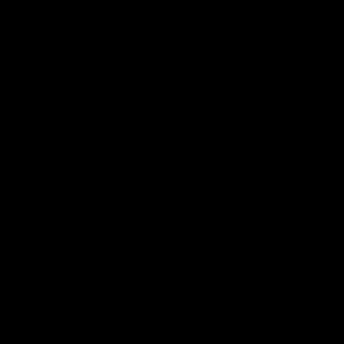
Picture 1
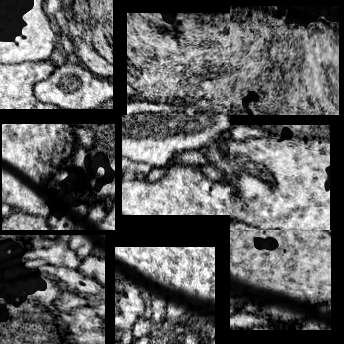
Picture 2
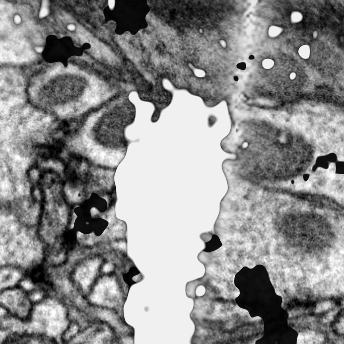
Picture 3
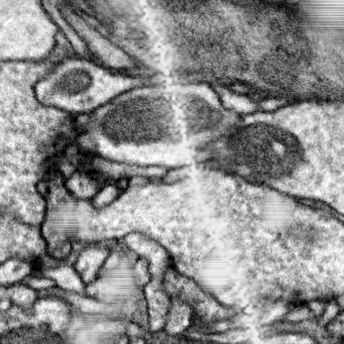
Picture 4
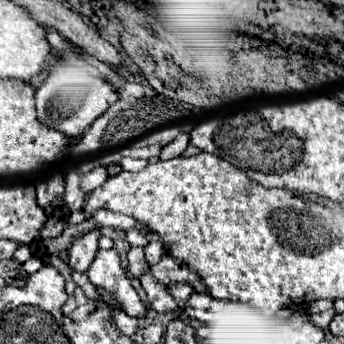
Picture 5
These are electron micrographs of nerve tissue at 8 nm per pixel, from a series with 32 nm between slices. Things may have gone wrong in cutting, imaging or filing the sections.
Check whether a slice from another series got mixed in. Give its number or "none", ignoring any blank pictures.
none

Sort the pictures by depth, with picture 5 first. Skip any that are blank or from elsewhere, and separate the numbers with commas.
5, 3, 4, 2

